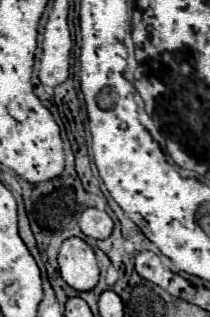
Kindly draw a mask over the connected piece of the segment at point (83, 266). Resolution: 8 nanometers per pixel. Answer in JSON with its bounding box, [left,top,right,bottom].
[57,236,99,292]

